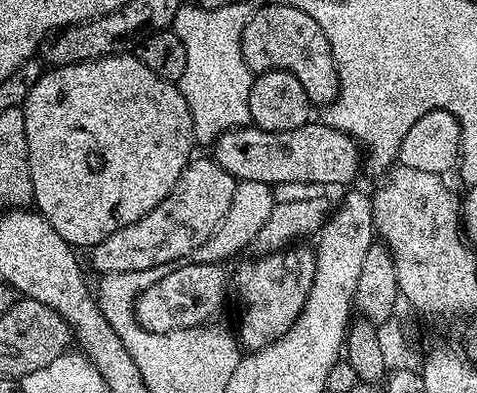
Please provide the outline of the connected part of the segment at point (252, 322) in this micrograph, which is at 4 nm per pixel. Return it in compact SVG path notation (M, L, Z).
M299 243L294 247L287 247L280 252L265 253L256 256L256 261L247 261L239 269L239 289L243 292L243 326L237 332L238 340L242 348L247 351L264 349L273 344L301 315L305 307L305 299L309 295L309 287L313 287L315 275L315 251L314 248Z

